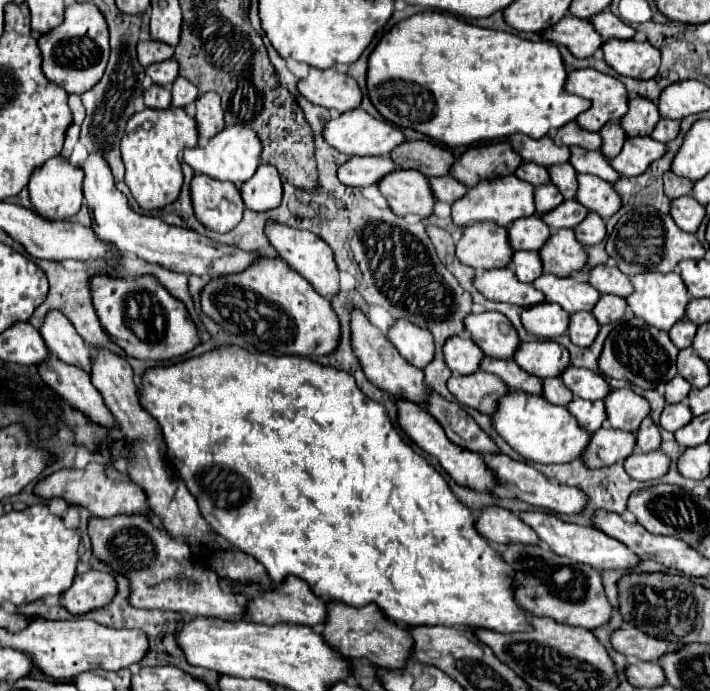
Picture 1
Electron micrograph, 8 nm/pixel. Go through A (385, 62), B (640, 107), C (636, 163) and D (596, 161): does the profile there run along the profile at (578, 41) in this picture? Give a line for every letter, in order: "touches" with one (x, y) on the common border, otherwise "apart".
A: touches (551, 42)
B: apart
C: apart
D: apart

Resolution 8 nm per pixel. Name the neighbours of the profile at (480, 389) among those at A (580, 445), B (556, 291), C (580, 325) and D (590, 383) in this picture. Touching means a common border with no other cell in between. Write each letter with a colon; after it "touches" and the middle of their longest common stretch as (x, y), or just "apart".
A: touches (499, 403)
B: apart
C: apart
D: apart

